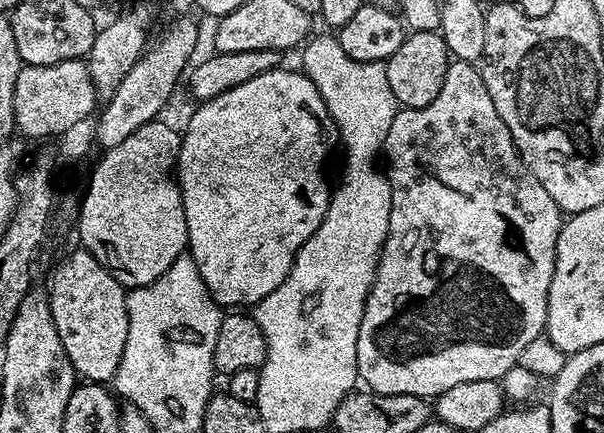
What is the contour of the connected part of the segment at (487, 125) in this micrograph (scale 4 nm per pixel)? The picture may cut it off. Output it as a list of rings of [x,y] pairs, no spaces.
[[[452,59],[445,74],[445,86],[441,94],[429,102],[429,106],[402,109],[393,118],[389,134],[383,143],[385,175],[391,187],[391,213],[389,230],[379,253],[379,265],[375,268],[375,280],[361,314],[361,324],[357,330],[357,370],[359,380],[378,396],[385,394],[413,394],[424,398],[440,396],[445,390],[457,386],[457,382],[481,382],[482,380],[502,381],[504,374],[521,358],[521,350],[533,342],[533,338],[544,335],[547,327],[547,303],[549,302],[549,282],[553,282],[555,269],[555,243],[559,229],[565,220],[557,202],[549,198],[545,186],[533,178],[525,162],[519,157],[509,134],[509,126],[501,122],[489,90],[485,90],[482,71],[470,60]]]

